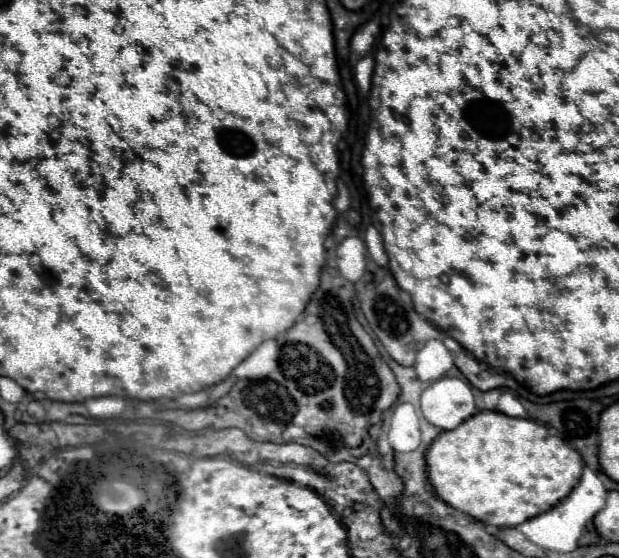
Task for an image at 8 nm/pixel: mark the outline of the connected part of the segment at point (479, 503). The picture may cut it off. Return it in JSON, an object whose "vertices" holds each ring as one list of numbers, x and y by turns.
{"vertices":[[479,411,457,429,439,433,427,449,425,461,429,467,429,483,445,503,473,515,477,521,493,523,495,527,517,527,523,521,549,511,549,507,557,505,573,491,585,467,581,455,561,437,551,435,545,425,539,425,533,419,507,417,497,411]]}

